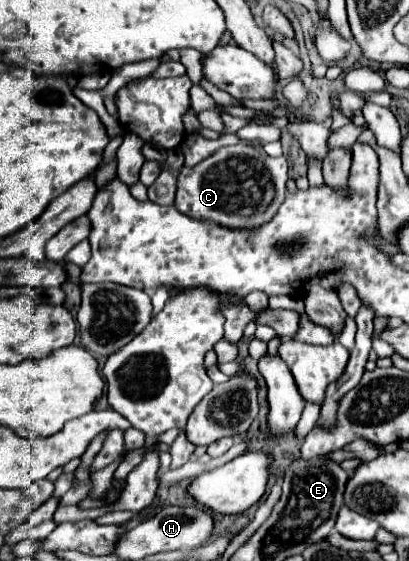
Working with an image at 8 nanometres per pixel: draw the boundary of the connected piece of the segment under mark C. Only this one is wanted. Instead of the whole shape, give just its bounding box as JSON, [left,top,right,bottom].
[174,146,288,228]

